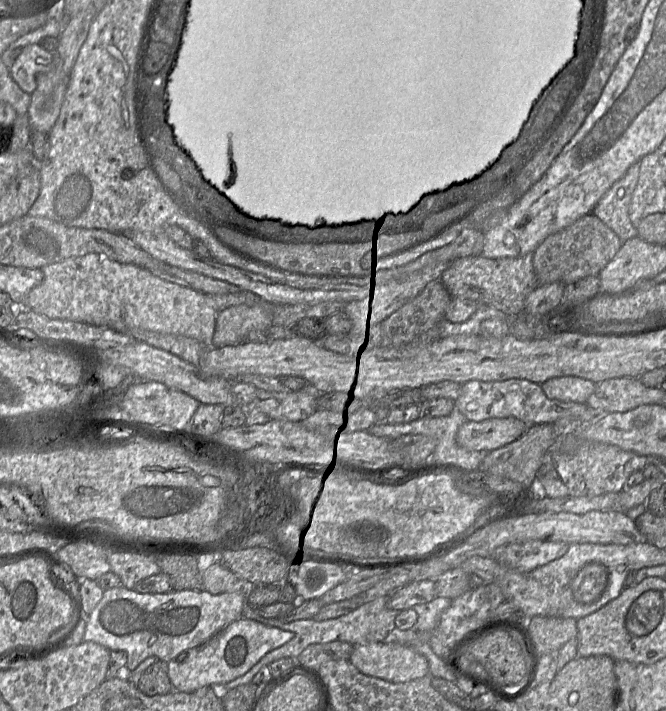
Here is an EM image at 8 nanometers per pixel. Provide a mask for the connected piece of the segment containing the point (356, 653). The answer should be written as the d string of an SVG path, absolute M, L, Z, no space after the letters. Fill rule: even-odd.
M385 641L353 646L350 661L367 676L403 683L429 674L427 659L410 646Z

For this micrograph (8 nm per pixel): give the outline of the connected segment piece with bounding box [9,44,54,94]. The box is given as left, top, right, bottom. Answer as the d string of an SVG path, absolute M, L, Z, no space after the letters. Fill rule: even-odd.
M30 44L22 49L9 72L25 92L31 94L37 87L37 75L54 67L54 56L39 44Z

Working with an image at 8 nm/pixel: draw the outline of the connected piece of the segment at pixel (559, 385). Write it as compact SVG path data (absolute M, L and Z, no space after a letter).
M573 376L555 377L541 384L544 394L549 399L580 404L586 403L596 386L597 384L590 380Z

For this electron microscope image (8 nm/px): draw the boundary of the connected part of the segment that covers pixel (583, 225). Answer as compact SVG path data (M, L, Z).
M587 214L569 227L548 236L533 253L538 284L559 282L564 285L588 276L597 276L613 259L623 242L595 215Z

